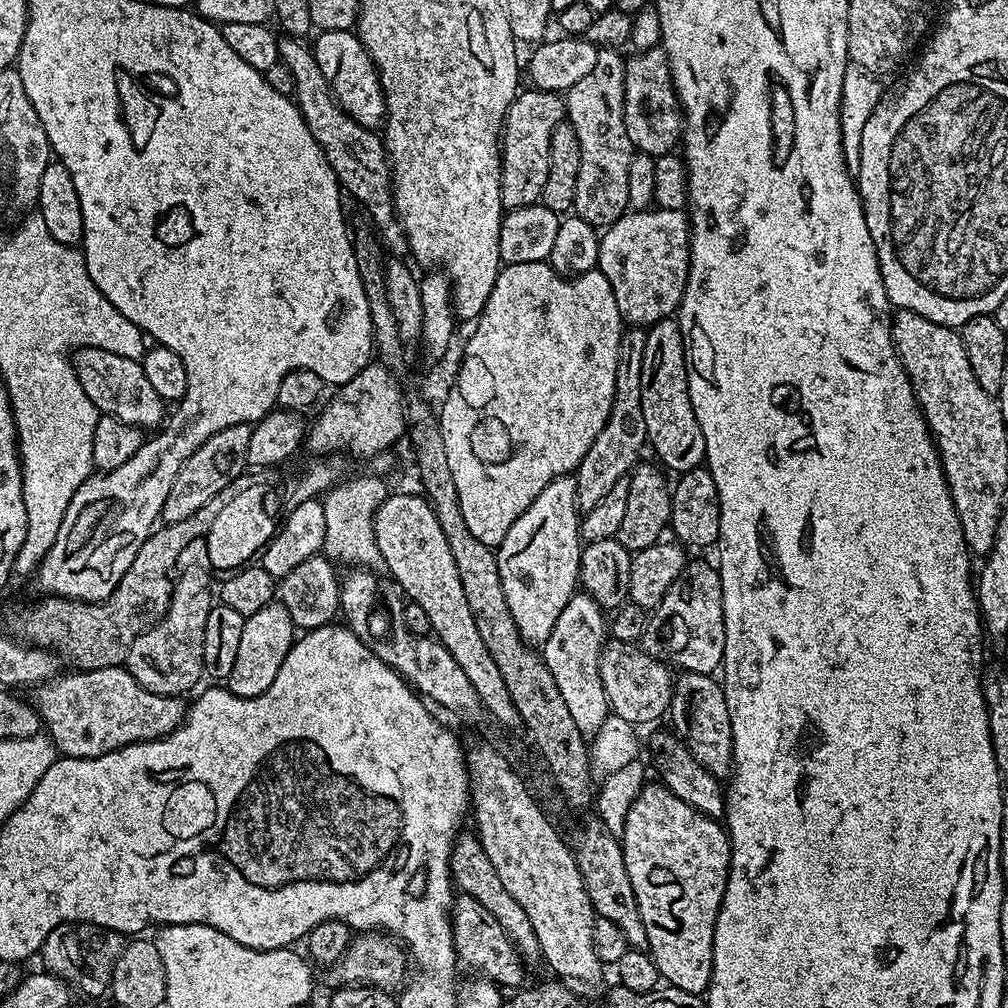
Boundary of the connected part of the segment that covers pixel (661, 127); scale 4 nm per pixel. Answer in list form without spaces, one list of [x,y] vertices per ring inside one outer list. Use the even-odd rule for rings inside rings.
[[[663,47],[629,55],[624,61],[624,73],[624,121],[633,149],[654,157],[676,152],[684,135],[684,114]]]

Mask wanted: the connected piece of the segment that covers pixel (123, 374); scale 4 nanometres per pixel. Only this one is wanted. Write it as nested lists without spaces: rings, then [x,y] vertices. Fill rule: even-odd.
[[[78,348],[71,357],[71,361],[78,374],[78,382],[82,382],[82,390],[86,390],[86,398],[90,398],[90,402],[94,402],[97,413],[117,416],[131,428],[141,430],[149,430],[148,428],[156,430],[165,423],[166,401],[150,387],[150,381],[147,380],[139,360],[122,358],[122,354],[110,354],[110,350],[101,348]]]

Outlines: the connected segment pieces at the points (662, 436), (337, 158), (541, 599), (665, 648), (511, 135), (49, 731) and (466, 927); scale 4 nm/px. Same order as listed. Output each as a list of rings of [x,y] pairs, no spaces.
[[[676,318],[659,320],[647,329],[647,334],[646,350],[642,350],[642,418],[646,418],[648,444],[656,451],[655,459],[669,473],[683,474],[705,463],[706,450],[702,426],[698,426],[690,402],[684,335]]]
[[[281,35],[278,39],[280,63],[290,70],[294,77],[295,102],[302,114],[306,126],[314,135],[328,165],[334,170],[336,179],[343,191],[352,194],[372,216],[371,223],[375,226],[383,245],[394,256],[402,256],[408,252],[408,239],[404,228],[396,217],[392,198],[391,165],[388,162],[384,142],[379,133],[371,128],[362,127],[354,122],[340,108],[340,103],[332,95],[332,87],[326,82],[326,74],[318,67],[311,47],[303,48],[299,39]]]
[[[575,475],[559,476],[546,486],[546,490],[542,490],[542,494],[538,494],[538,498],[534,498],[534,502],[530,502],[528,509],[518,518],[518,522],[514,522],[514,526],[510,526],[510,530],[506,530],[506,538],[502,538],[495,549],[498,575],[510,615],[514,618],[518,634],[528,645],[544,645],[546,638],[550,638],[550,630],[554,630],[554,622],[558,622],[558,614],[562,614],[566,602],[570,602],[577,591],[582,547],[581,519],[581,513],[576,507]]]
[[[696,560],[666,590],[662,602],[654,609],[650,624],[656,627],[660,639],[659,655],[669,665],[686,672],[713,675],[723,665],[726,650],[726,626],[722,610],[720,573],[704,560]]]
[[[529,87],[514,98],[500,137],[500,204],[503,208],[525,208],[539,201],[542,186],[546,186],[546,174],[550,174],[550,138],[565,120],[563,95]]]
[[[127,667],[99,668],[98,670],[72,670],[61,674],[46,684],[35,685],[30,703],[40,715],[40,723],[49,740],[56,745],[61,757],[98,758],[119,748],[138,742],[157,740],[169,734],[184,723],[186,704],[181,697],[163,696],[146,690],[128,672]]]
[[[463,894],[457,895],[452,905],[450,919],[456,955],[461,965],[469,964],[476,971],[473,973],[494,981],[504,990],[516,987],[519,989],[525,983],[523,982],[525,965],[516,953],[515,946],[510,942],[506,930],[498,926],[498,918],[494,918],[494,914],[490,914],[490,910],[482,906],[482,902]]]

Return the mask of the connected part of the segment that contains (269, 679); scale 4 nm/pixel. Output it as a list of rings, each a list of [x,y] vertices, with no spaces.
[[[279,602],[262,606],[262,610],[245,616],[238,655],[234,658],[234,670],[230,670],[226,681],[228,691],[242,698],[266,694],[266,690],[270,690],[274,682],[274,677],[278,675],[278,670],[282,670],[282,662],[286,662],[286,654],[290,654],[297,632],[290,612]]]

